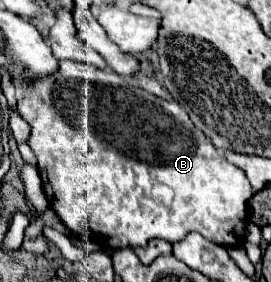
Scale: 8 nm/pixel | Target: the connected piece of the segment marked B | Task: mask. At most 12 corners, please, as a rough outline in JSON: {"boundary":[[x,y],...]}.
{"boundary":[[59,61],[21,91],[45,197],[111,249],[245,241],[179,103]]}

